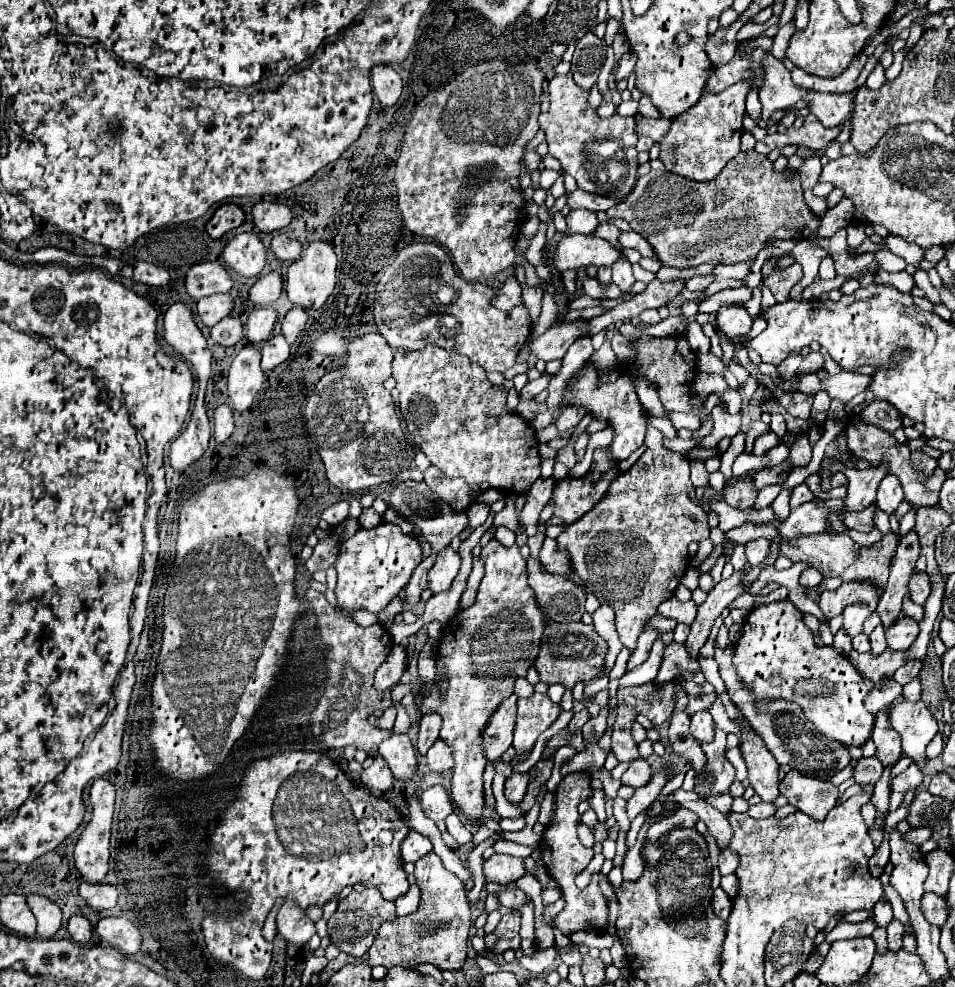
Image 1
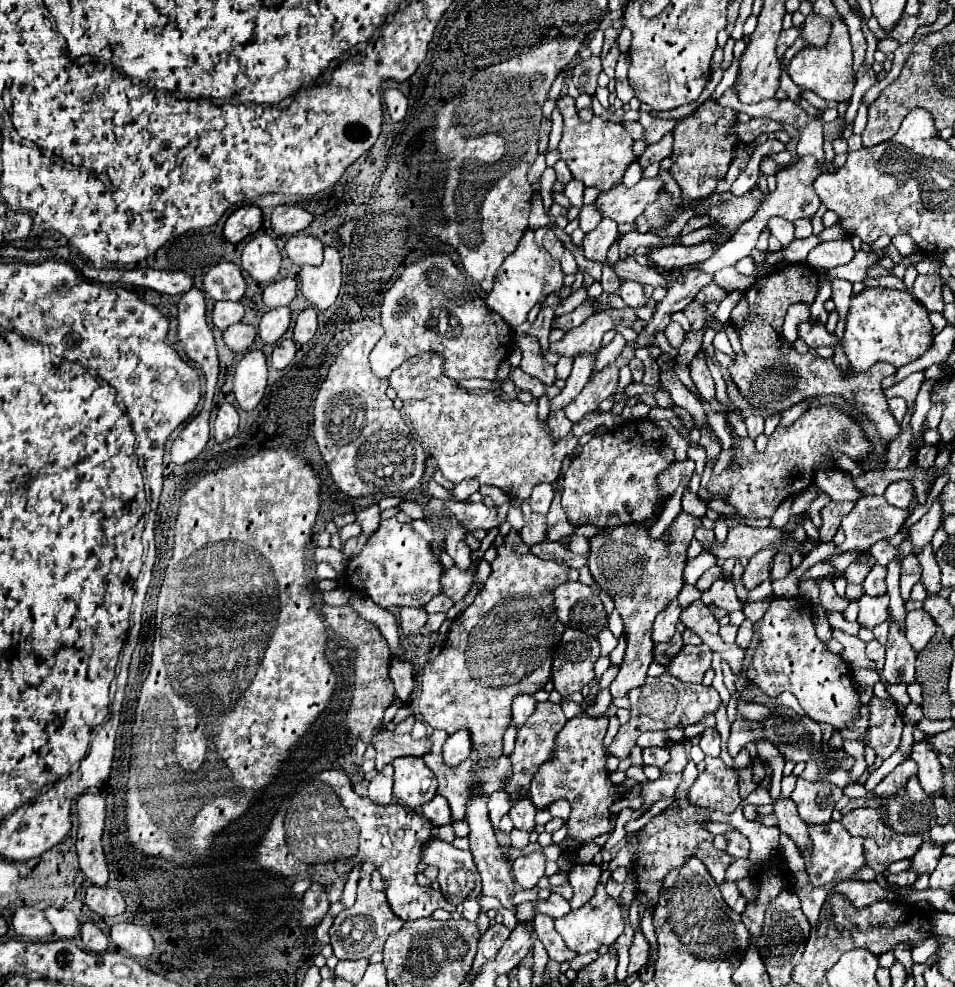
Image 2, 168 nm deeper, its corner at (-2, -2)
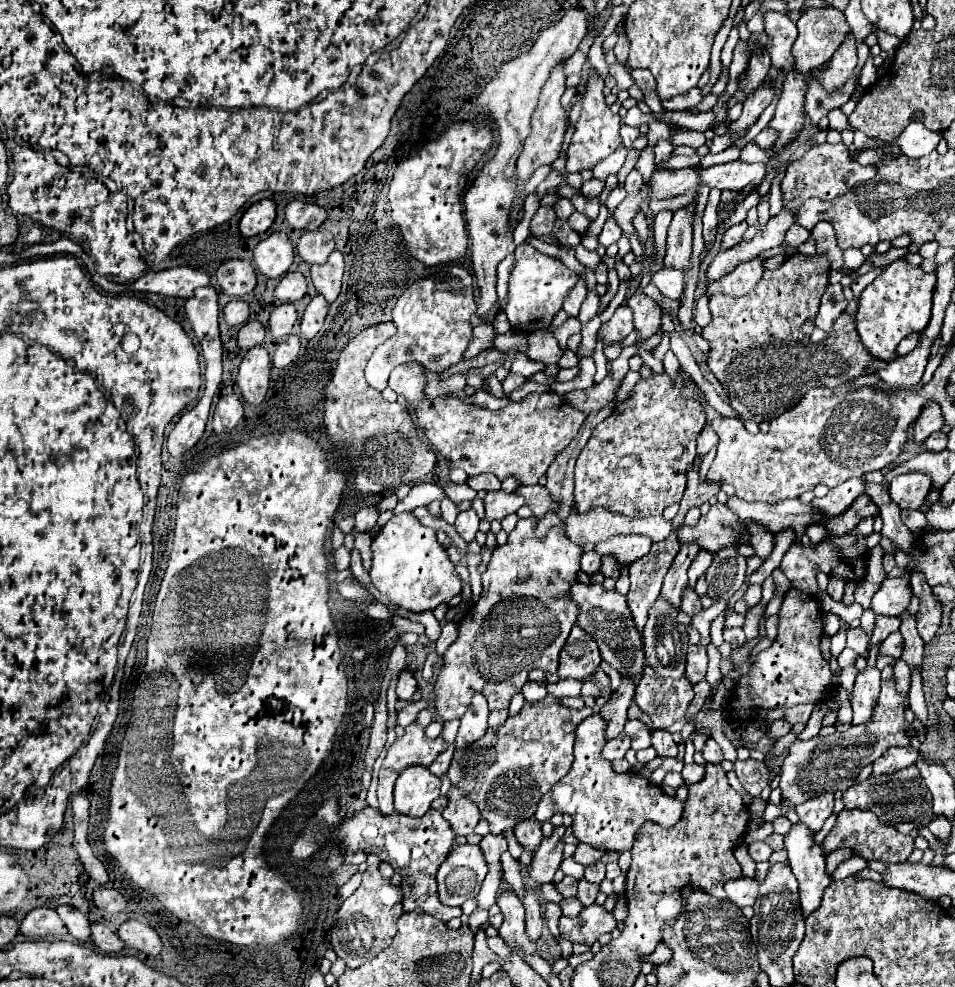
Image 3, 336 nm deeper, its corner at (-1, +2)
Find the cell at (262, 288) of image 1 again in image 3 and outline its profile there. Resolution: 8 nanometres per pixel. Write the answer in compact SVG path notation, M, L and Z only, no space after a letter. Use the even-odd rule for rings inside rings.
M289 272L279 280L275 288L275 298L279 302L297 302L305 296L305 292L307 292L305 276L301 272Z

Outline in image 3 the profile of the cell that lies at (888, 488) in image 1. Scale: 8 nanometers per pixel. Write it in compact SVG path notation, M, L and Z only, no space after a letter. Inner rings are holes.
M907 472L893 478L889 486L889 494L899 508L915 510L925 502L925 496L931 490L931 486L933 482L929 480L929 476L921 472Z

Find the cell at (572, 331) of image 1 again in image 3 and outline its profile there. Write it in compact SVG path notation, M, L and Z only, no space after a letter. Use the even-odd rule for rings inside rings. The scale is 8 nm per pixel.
M621 304L613 318L599 328L597 338L601 338L603 344L619 344L627 334L633 332L633 328L633 310L627 304Z

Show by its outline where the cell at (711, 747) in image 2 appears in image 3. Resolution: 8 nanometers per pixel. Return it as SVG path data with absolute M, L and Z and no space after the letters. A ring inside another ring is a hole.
M707 738L705 746L703 746L703 758L707 762L713 762L713 764L719 764L723 760L723 752L721 752L719 744L713 738Z

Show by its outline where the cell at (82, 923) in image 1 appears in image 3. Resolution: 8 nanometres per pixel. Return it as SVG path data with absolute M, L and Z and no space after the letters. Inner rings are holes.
M91 924L91 940L105 954L115 954L115 952L123 950L123 946L125 946L119 940L119 936L103 924Z

